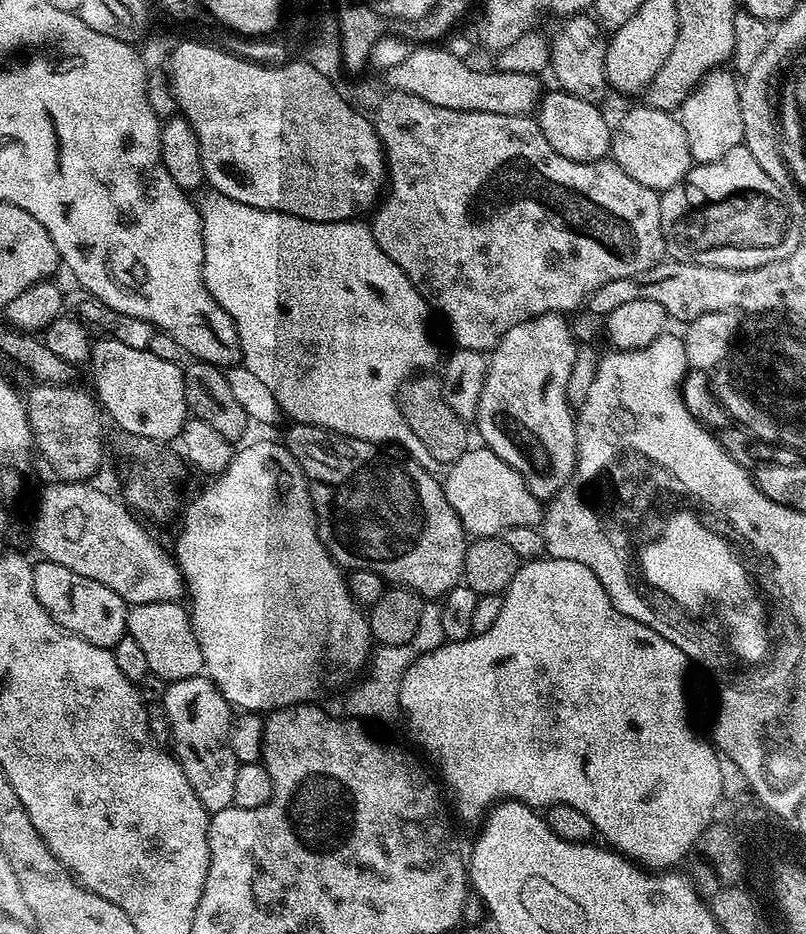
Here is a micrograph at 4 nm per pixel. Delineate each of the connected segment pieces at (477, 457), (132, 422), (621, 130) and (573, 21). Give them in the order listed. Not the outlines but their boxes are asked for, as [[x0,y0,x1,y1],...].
[[442,447,545,537],[91,338,190,442],[611,106,694,194],[550,14,610,106]]

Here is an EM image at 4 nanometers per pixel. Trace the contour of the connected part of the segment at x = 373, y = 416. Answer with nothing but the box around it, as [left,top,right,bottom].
[200,191,442,474]

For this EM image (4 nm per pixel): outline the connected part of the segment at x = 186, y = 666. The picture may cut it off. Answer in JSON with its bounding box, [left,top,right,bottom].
[127,600,204,682]

